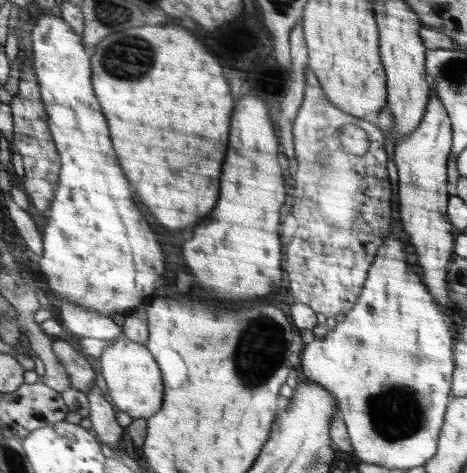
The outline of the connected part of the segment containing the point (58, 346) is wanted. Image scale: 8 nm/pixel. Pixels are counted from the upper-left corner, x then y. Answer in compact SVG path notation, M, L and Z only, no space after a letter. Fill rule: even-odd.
M58 338L55 340L54 349L60 362L72 376L72 388L88 395L90 387L94 385L96 375L86 355L78 349L78 345L74 346L70 341L60 341Z

